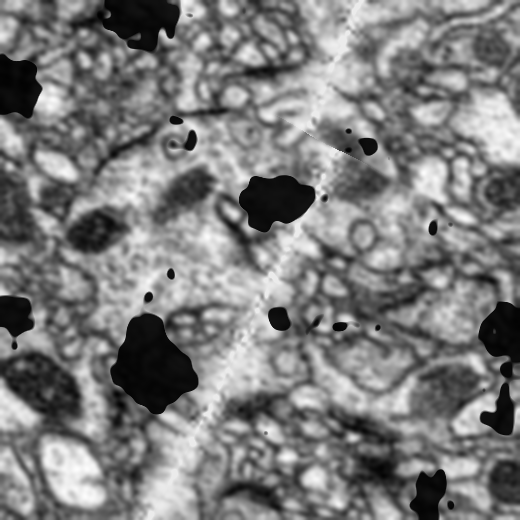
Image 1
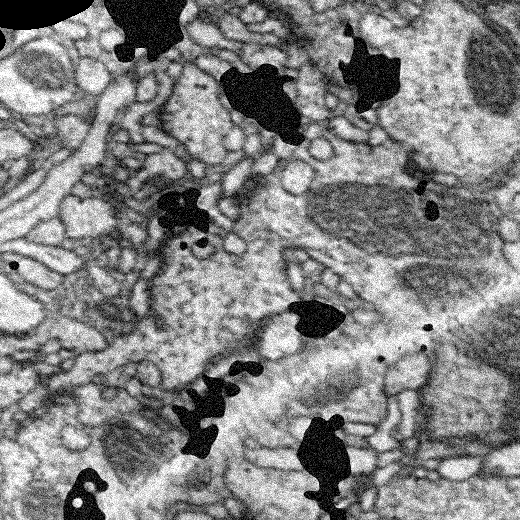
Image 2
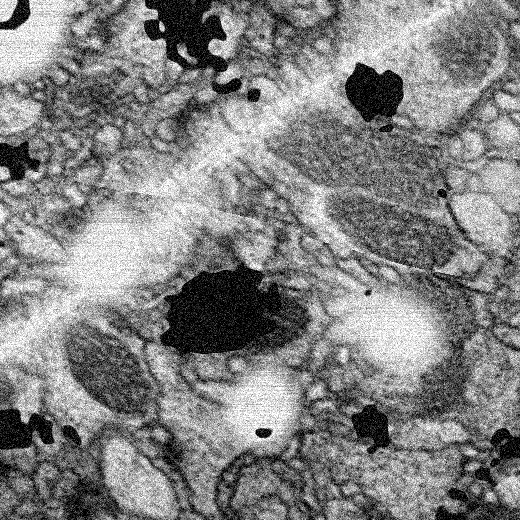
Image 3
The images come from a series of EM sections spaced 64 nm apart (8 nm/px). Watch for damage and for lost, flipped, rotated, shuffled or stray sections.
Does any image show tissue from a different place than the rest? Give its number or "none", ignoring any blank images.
none

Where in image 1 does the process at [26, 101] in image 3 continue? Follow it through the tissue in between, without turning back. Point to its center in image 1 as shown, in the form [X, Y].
[60, 168]

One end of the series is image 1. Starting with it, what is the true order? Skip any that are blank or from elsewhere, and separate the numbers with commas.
1, 2, 3

